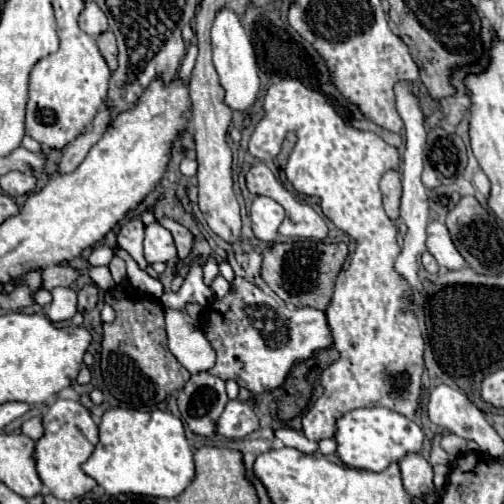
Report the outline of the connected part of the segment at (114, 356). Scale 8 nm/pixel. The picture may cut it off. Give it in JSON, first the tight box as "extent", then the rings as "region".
{"extent":[101,292,191,410],"region":[[[111,292],[105,294],[105,302],[113,306],[115,320],[103,324],[103,352],[101,352],[101,374],[107,390],[119,402],[135,410],[151,410],[165,402],[165,398],[181,390],[191,374],[177,362],[167,348],[167,332],[163,320],[163,308],[159,300],[149,296],[125,296],[115,300]]]}

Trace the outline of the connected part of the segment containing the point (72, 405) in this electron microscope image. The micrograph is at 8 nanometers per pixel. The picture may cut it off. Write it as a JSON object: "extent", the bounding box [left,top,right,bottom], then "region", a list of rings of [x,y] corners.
{"extent":[35,398,99,500],"region":[[[55,398],[53,404],[47,406],[43,412],[43,426],[45,436],[35,444],[35,460],[37,472],[43,484],[53,492],[53,496],[61,500],[75,500],[89,494],[97,482],[81,470],[81,464],[93,454],[99,442],[99,428],[91,420],[89,410],[77,400]]]}

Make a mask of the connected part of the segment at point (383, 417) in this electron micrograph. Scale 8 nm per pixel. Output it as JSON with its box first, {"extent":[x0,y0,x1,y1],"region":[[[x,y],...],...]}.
{"extent":[337,408,423,472],"region":[[[359,408],[337,422],[337,456],[351,468],[383,472],[391,462],[401,462],[411,452],[421,452],[423,430],[409,418],[387,408]]]}

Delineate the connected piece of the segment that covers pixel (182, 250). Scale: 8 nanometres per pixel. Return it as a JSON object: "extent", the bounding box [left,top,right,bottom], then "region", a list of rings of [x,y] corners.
{"extent":[157,218,195,260],"region":[[[159,218],[157,222],[159,222],[161,226],[165,226],[165,228],[173,234],[175,244],[177,244],[177,252],[179,252],[177,258],[179,258],[179,260],[185,260],[185,258],[191,254],[195,236],[193,236],[185,226],[181,226],[179,222],[175,222],[173,218]]]}

